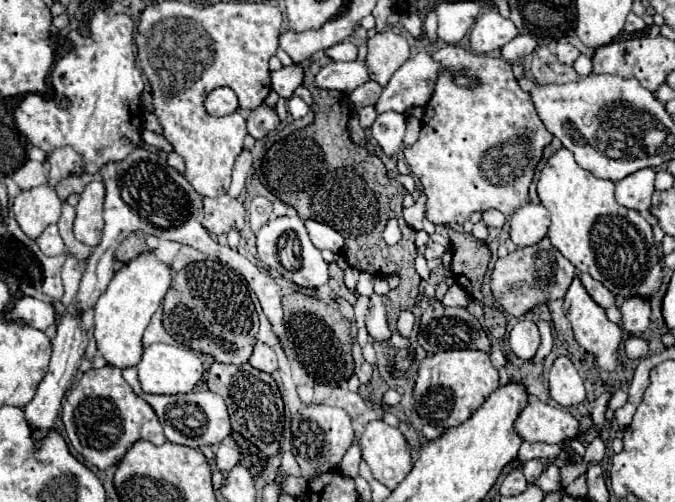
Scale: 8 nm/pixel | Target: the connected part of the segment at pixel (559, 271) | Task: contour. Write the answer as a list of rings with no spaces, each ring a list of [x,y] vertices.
[[[543,238],[535,246],[517,248],[505,258],[499,258],[491,274],[491,290],[495,300],[505,308],[505,312],[519,318],[545,302],[563,298],[573,276],[575,266],[549,242],[549,238]]]

